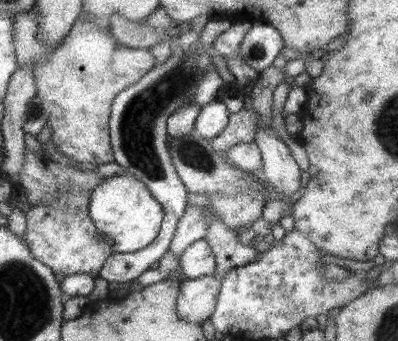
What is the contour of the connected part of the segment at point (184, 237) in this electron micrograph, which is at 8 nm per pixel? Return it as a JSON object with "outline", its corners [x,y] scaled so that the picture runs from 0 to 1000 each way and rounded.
{"outline":[[[467,601],[460,633],[440,666],[435,701],[417,733],[425,745],[435,745],[435,757],[447,760],[475,716],[513,698],[523,666],[523,639],[510,639],[505,619],[510,619],[505,604]]]}

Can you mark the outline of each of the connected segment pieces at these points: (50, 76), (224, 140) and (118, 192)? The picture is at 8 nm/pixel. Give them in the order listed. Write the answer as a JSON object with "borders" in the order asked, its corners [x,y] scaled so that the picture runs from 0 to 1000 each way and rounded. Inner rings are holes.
{"borders":[[[[80,29],[68,38],[23,38],[30,59],[35,100],[30,103],[38,147],[38,185],[55,194],[58,185],[78,185],[88,235],[88,282],[98,299],[85,305],[88,326],[78,343],[116,340],[111,370],[128,375],[123,411],[138,425],[143,443],[186,475],[224,475],[224,481],[269,481],[286,475],[276,434],[271,346],[284,284],[296,270],[322,258],[349,238],[354,223],[374,214],[389,194],[384,164],[374,144],[329,144],[299,132],[271,94],[269,76],[251,59],[229,53],[193,53],[163,106],[158,126],[128,155],[118,155],[90,111],[90,44]]],[[[595,323],[590,334],[573,334],[573,361],[550,396],[530,411],[533,434],[545,452],[560,452],[588,425],[638,413],[646,367],[656,358],[648,334],[616,323]]],[[[327,507],[284,513],[249,534],[229,557],[219,625],[239,672],[279,698],[276,724],[291,742],[332,742],[364,727],[394,695],[410,639],[405,601],[364,540]]]]}

